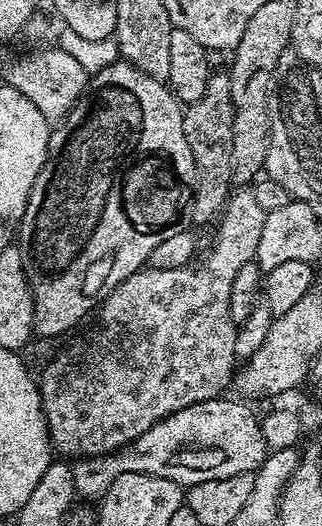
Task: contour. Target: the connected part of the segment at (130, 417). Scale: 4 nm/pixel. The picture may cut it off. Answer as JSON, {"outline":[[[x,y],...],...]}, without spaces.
{"outline":[[[242,186],[237,190],[231,191],[230,199],[226,202],[226,207],[220,213],[220,219],[217,221],[218,233],[214,236],[214,245],[206,252],[206,257],[202,260],[202,265],[195,272],[190,272],[189,267],[185,268],[156,268],[143,270],[132,274],[116,290],[111,292],[105,300],[102,301],[97,309],[96,317],[98,321],[90,328],[90,333],[86,336],[83,344],[70,344],[63,352],[58,352],[54,360],[50,360],[40,372],[40,391],[42,393],[42,409],[46,415],[46,425],[50,431],[50,442],[55,449],[58,448],[66,458],[89,458],[92,456],[104,457],[110,452],[119,452],[133,440],[138,440],[144,430],[148,430],[156,422],[160,422],[164,417],[171,416],[176,410],[184,410],[193,404],[199,404],[205,400],[213,400],[221,397],[222,392],[231,383],[232,377],[236,372],[236,334],[238,329],[232,322],[232,314],[228,310],[228,298],[232,298],[232,281],[236,274],[245,264],[251,263],[256,254],[256,246],[260,246],[260,234],[264,230],[266,221],[266,211],[260,202],[256,202],[256,194],[249,187]]]}

